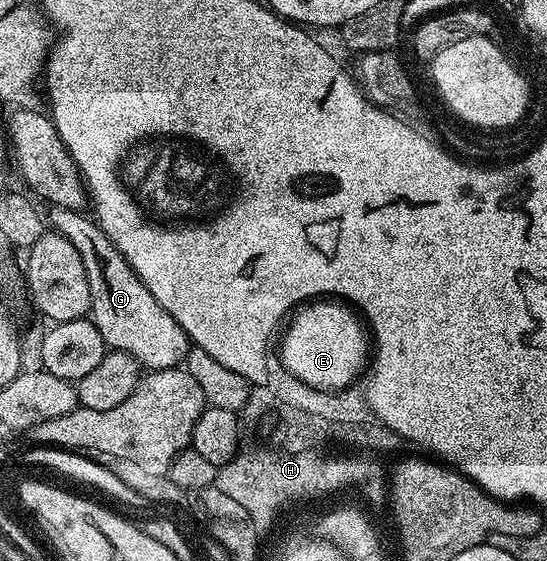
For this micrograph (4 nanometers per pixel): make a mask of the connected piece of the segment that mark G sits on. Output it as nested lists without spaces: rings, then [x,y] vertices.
[[[52,207],[49,212],[46,219],[51,230],[69,239],[74,249],[78,249],[82,257],[82,265],[86,265],[86,281],[90,281],[90,305],[92,306],[90,318],[98,333],[102,333],[105,348],[134,357],[140,362],[141,368],[148,371],[180,367],[185,362],[190,348],[188,334],[182,329],[182,325],[178,325],[178,321],[174,321],[174,317],[170,317],[170,313],[166,313],[166,309],[162,309],[162,305],[158,305],[158,301],[154,301],[154,293],[150,293],[150,289],[142,285],[140,278],[132,272],[130,265],[122,257],[122,253],[118,253],[118,249],[110,242],[108,236],[102,233],[96,220],[85,214],[83,210]]]

